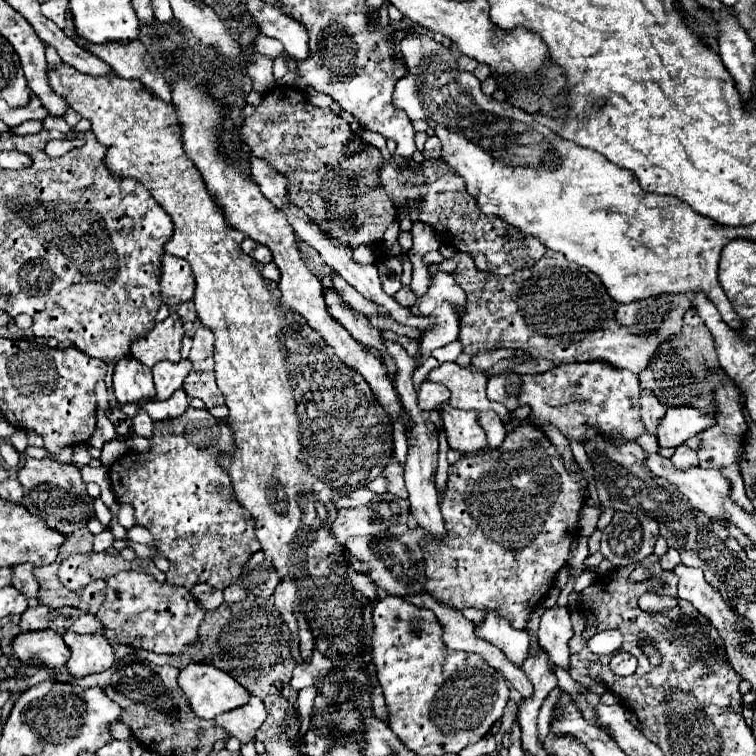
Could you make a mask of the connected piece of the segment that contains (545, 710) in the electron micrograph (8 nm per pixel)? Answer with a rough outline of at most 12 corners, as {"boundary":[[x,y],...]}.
{"boundary":[[558,687],[550,691],[538,715],[538,741],[550,733],[552,699]]}

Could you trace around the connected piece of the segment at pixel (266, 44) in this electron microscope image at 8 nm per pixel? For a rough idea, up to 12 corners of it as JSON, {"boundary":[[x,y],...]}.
{"boundary":[[264,35],[254,41],[258,53],[272,59],[284,51],[282,43]]}

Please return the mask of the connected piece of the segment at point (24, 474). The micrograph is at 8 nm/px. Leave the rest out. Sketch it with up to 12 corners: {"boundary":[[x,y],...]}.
{"boundary":[[24,459],[24,507],[68,535],[94,517],[80,471]]}

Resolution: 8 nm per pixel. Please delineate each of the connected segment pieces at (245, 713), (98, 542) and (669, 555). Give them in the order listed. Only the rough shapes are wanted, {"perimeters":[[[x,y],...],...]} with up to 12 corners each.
{"perimeters":[[[264,703],[220,713],[216,723],[242,745],[254,739],[266,719]],[[106,527],[94,537],[94,551],[106,551],[114,543],[112,531]],[[670,549],[660,557],[662,569],[674,569],[680,553]]]}

